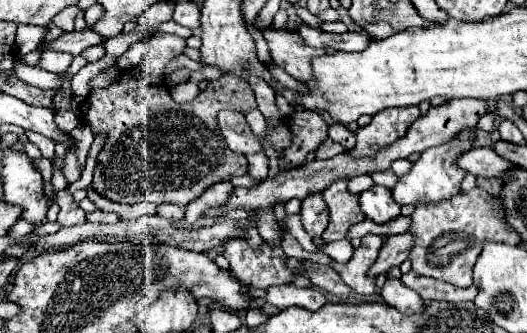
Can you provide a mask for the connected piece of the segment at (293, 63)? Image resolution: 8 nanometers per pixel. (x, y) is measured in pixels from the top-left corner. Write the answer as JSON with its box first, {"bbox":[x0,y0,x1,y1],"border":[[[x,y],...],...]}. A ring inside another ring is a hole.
{"bbox":[262,27,324,83],"border":[[[266,27],[262,33],[264,33],[264,39],[268,43],[270,57],[278,67],[282,67],[288,75],[292,75],[298,81],[308,83],[314,79],[310,61],[316,55],[324,55],[322,49],[308,47],[302,41],[302,37],[290,29]]]}

